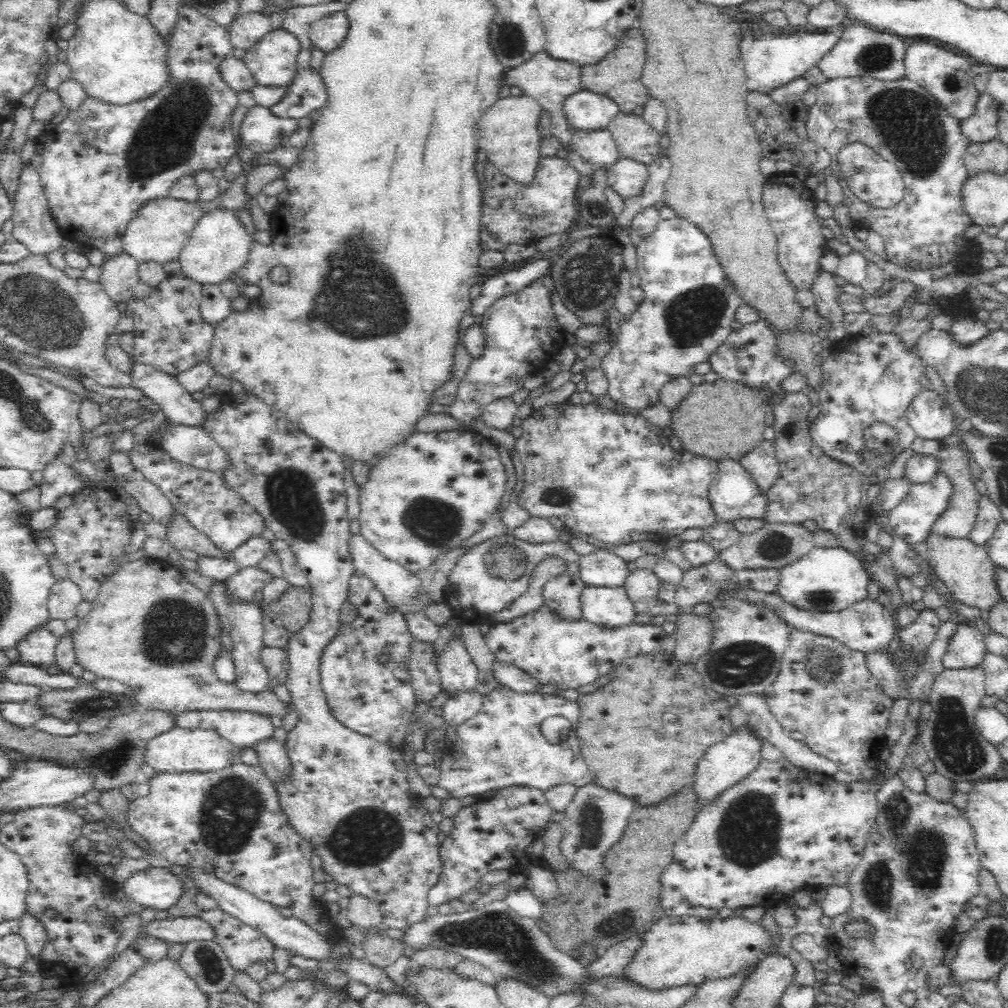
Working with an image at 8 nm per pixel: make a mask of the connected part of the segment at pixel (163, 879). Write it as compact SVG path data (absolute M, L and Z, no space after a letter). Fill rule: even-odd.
M151 866L125 880L123 891L126 897L157 910L167 910L186 894L182 878L170 868Z

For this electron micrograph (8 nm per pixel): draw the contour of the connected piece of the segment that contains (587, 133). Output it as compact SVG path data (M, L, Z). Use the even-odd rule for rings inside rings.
M607 128L602 130L575 129L571 133L570 146L584 161L595 164L597 168L606 169L619 157L619 148Z

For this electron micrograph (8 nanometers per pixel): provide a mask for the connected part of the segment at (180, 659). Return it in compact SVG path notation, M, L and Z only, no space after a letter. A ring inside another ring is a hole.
M144 557L132 560L132 562L119 564L118 568L100 585L99 593L92 601L91 611L79 620L78 626L72 631L72 638L74 639L74 652L76 653L77 664L82 666L84 670L94 672L100 678L113 678L134 689L136 699L141 704L140 708L163 710L176 714L194 710L236 710L240 712L254 712L267 717L272 716L272 718L288 716L290 714L290 706L288 706L288 703L278 700L278 696L274 692L264 690L259 693L251 693L238 689L235 684L218 680L214 672L214 662L222 654L223 650L222 638L220 638L222 626L223 624L220 622L220 617L208 593L192 585L188 580L184 580L182 570L176 569L175 566L171 566L167 561Z

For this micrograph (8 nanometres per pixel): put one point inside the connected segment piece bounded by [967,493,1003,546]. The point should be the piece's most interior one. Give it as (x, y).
(988, 514)

